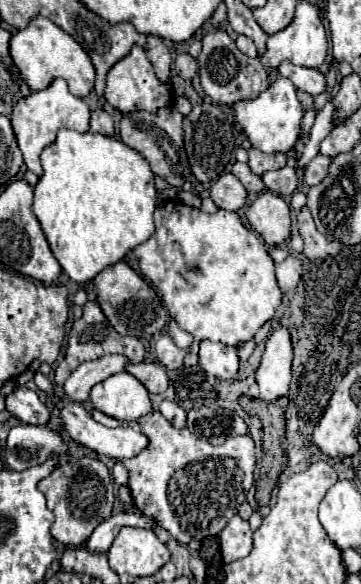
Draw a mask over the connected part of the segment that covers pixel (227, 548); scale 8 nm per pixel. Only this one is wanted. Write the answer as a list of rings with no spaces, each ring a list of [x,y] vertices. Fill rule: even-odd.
[[[238,514],[226,524],[226,528],[218,534],[218,538],[224,564],[246,558],[252,550],[252,530],[248,522],[242,520]]]

